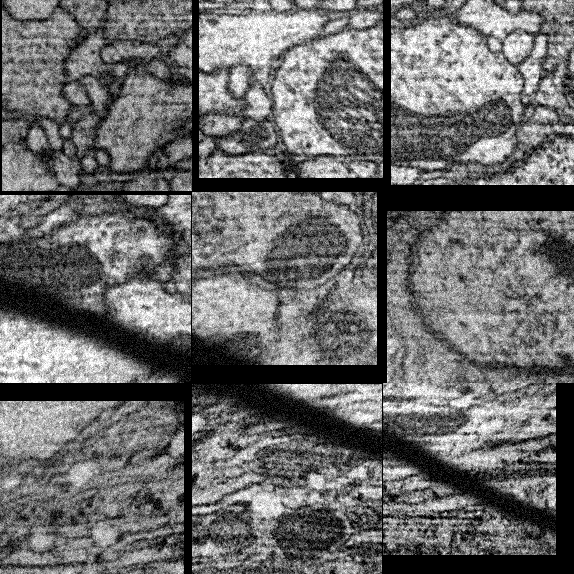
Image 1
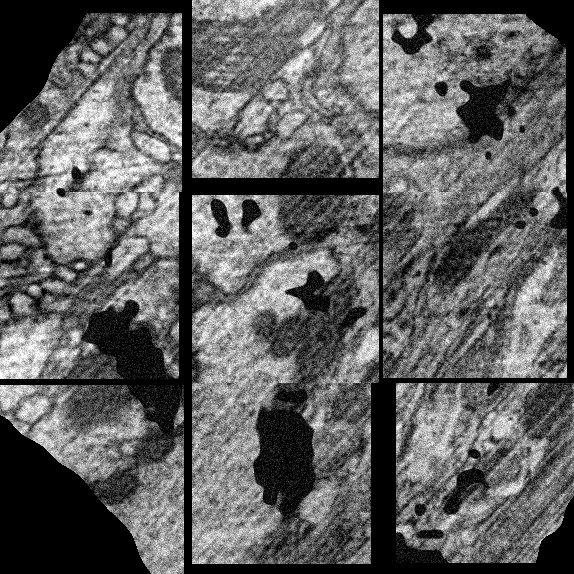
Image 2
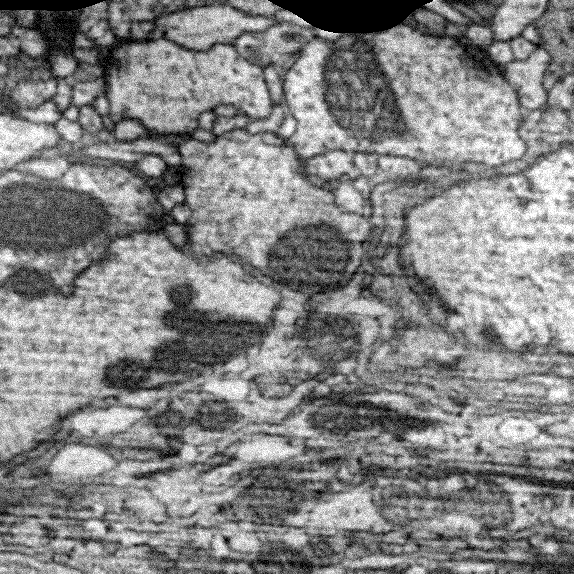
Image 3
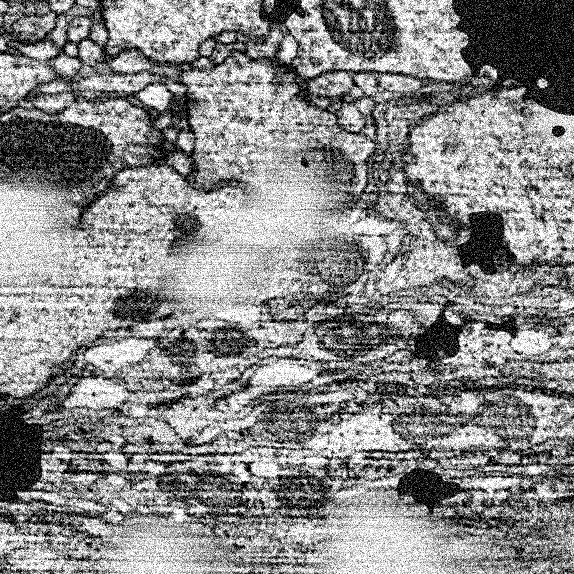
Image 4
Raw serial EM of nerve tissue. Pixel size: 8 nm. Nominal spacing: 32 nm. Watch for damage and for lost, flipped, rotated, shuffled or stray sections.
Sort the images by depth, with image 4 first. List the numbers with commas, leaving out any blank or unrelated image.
4, 3, 2, 1

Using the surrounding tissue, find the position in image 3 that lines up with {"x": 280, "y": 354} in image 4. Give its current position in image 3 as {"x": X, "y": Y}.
{"x": 265, "y": 430}

